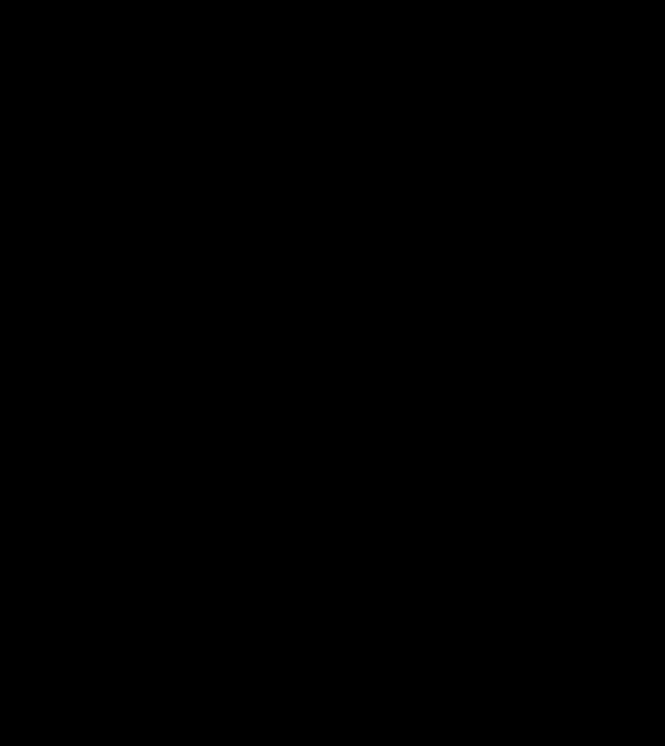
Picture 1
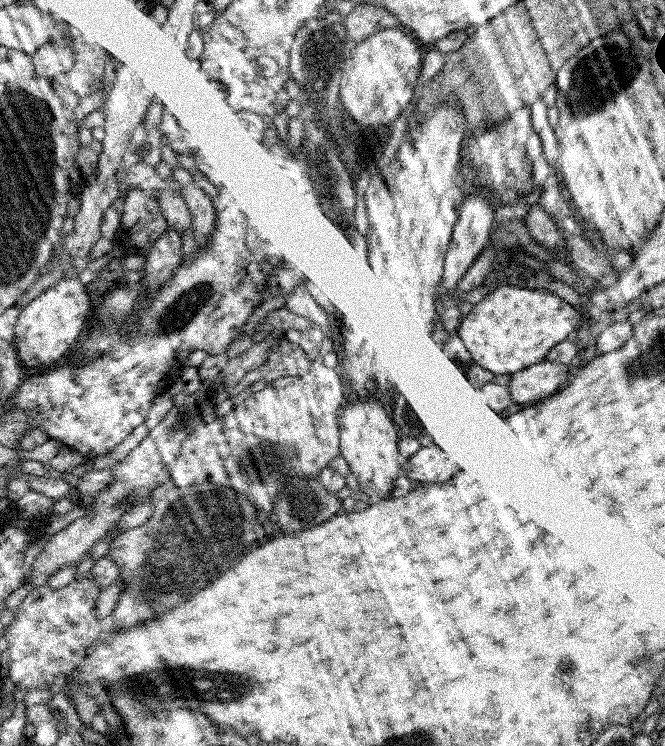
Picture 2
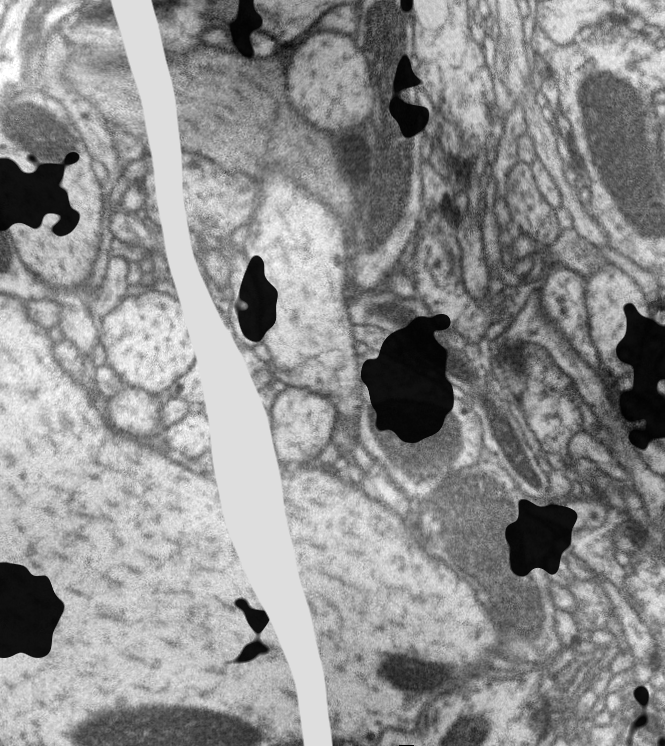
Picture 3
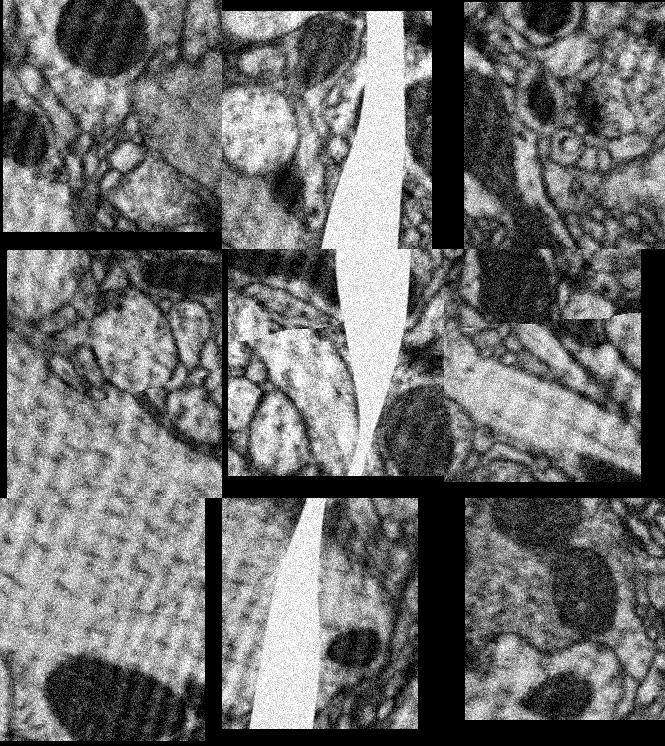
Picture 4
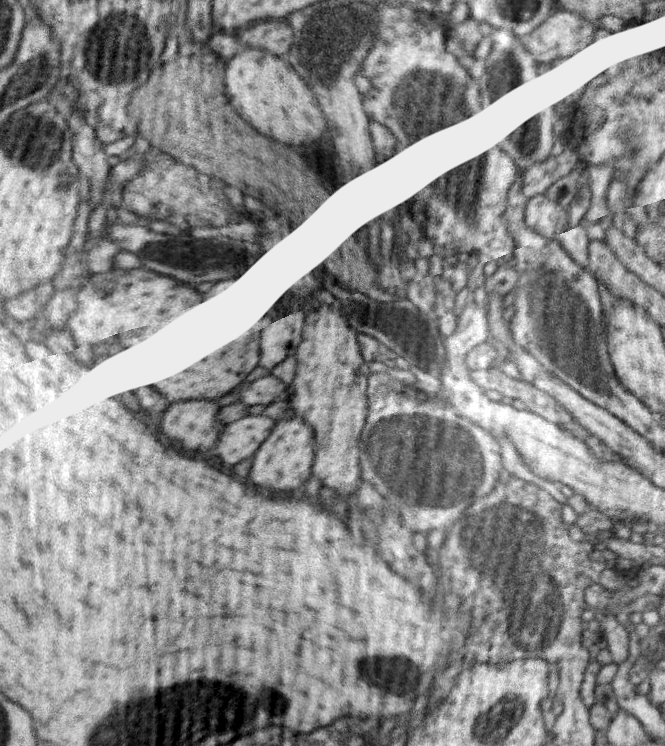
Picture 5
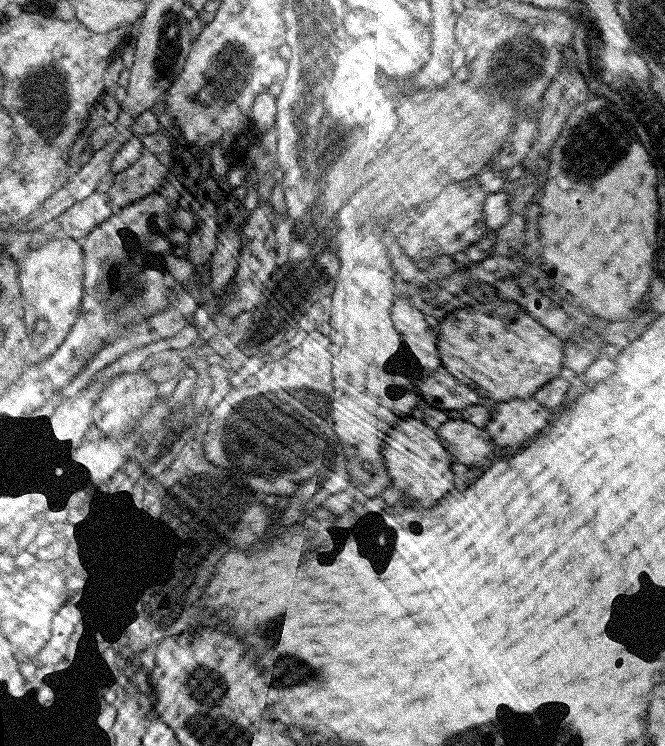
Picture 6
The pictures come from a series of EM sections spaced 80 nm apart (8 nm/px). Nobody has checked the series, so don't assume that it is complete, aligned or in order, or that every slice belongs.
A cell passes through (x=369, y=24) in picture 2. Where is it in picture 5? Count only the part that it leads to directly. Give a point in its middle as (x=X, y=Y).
(x=274, y=37)

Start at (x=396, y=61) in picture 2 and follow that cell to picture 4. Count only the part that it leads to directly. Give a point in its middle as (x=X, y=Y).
(x=258, y=133)

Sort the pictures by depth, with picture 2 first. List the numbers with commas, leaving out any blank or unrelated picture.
2, 3, 6, 5, 4

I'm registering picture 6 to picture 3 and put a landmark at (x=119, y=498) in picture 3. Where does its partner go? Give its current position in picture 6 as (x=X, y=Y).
(x=544, y=496)

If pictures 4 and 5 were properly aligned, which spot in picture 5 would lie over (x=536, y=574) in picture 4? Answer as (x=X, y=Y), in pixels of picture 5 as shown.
(x=499, y=599)

